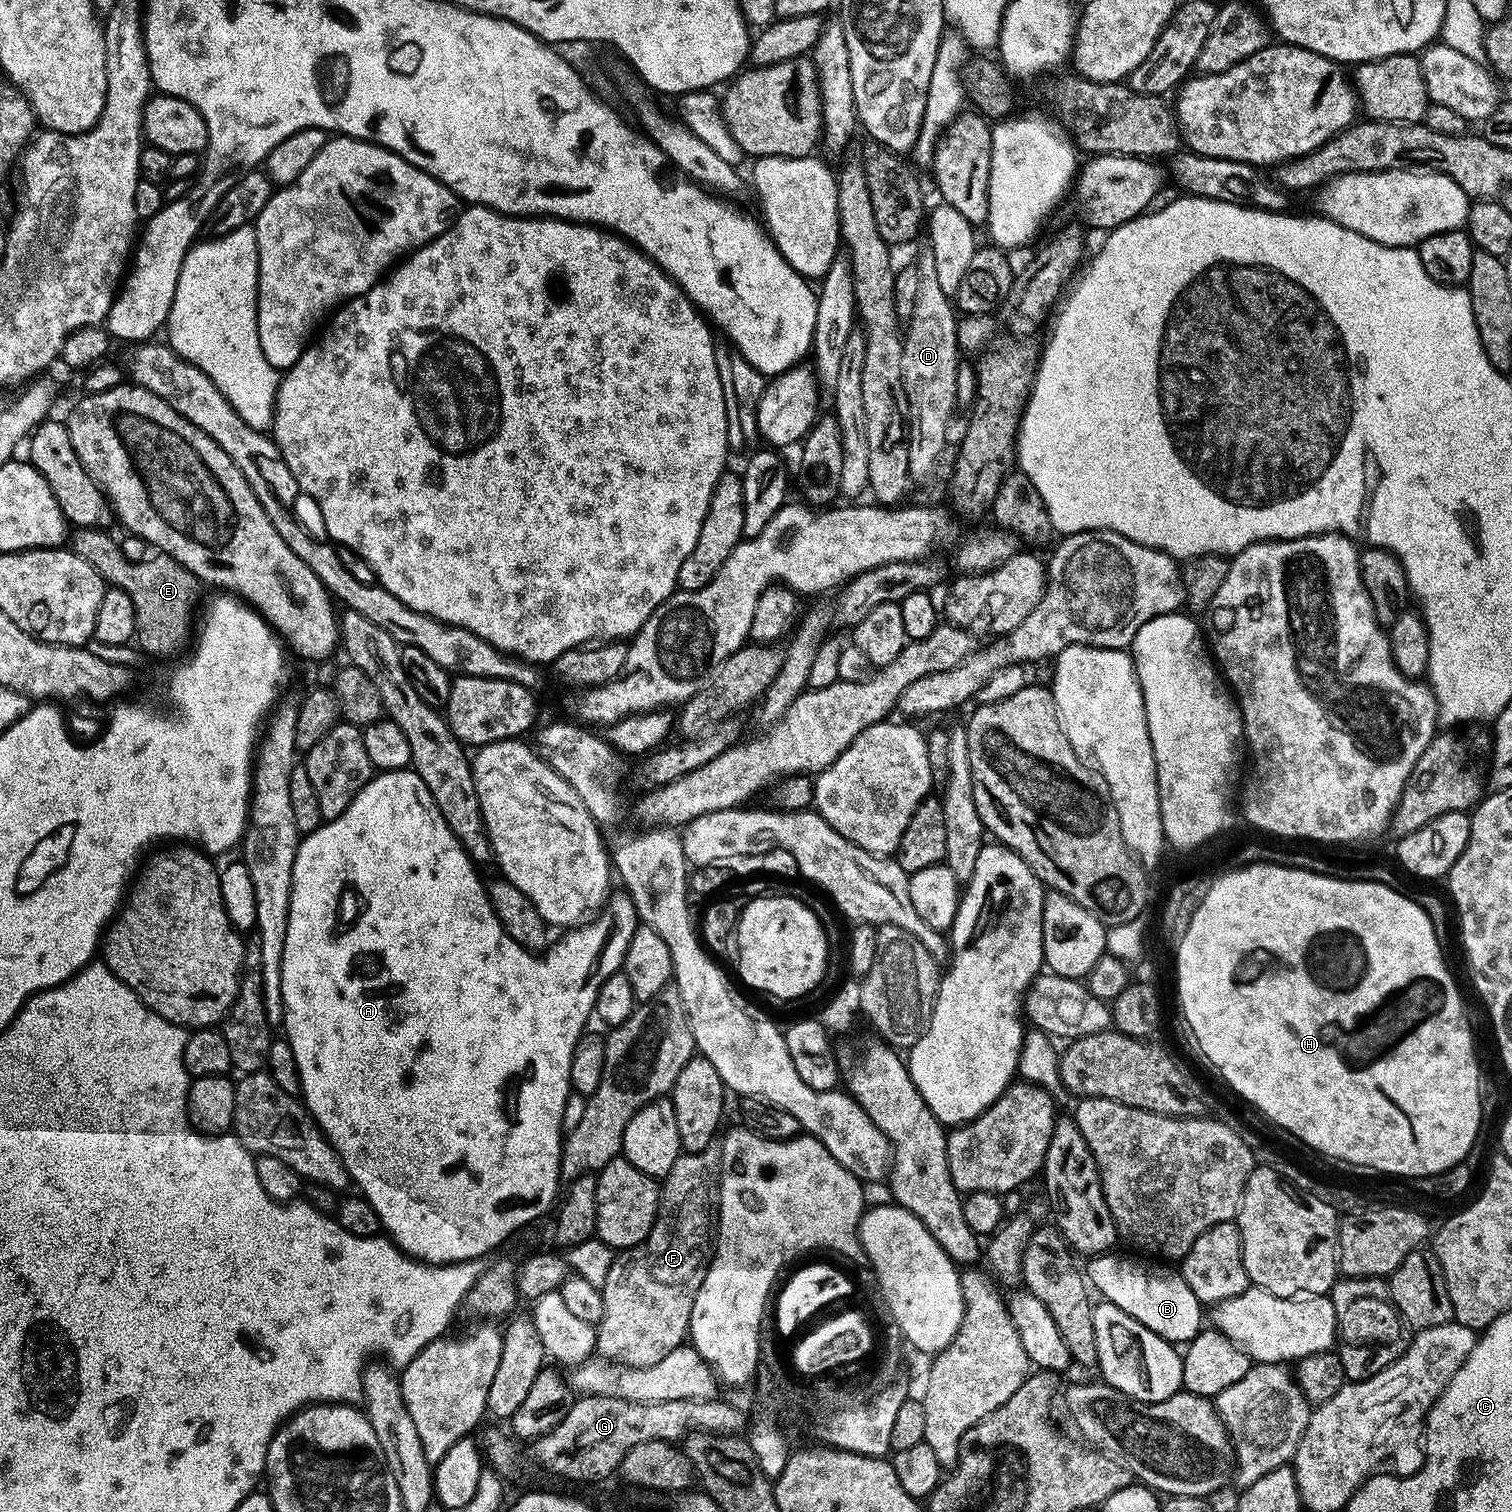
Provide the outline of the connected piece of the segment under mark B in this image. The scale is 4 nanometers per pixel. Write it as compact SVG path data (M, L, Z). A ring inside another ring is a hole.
M1117 1254L1093 1256L1087 1261L1088 1272L1098 1278L1103 1290L1108 1294L1109 1303L1130 1314L1142 1326L1154 1330L1164 1340L1187 1342L1201 1331L1200 1308L1202 1302L1190 1290L1190 1286L1179 1278L1167 1280L1164 1276L1151 1276L1144 1268L1139 1268L1132 1260L1123 1260Z

